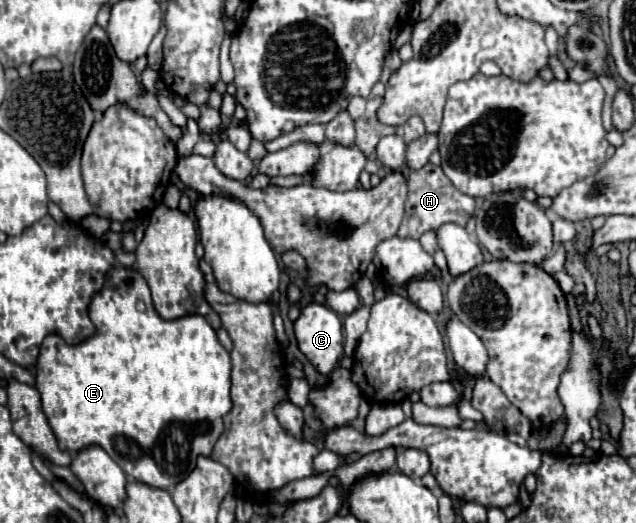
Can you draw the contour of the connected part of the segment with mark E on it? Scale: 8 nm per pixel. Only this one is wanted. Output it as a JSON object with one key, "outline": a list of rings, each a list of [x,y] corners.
{"outline":[[[118,265],[116,269],[112,269],[112,273],[108,273],[108,281],[104,283],[104,289],[100,293],[96,293],[96,297],[92,299],[88,313],[92,317],[92,323],[96,325],[96,337],[90,337],[88,341],[84,341],[80,345],[68,345],[68,343],[64,343],[62,337],[48,335],[40,347],[40,357],[36,363],[36,389],[42,395],[42,411],[48,419],[48,425],[52,427],[58,447],[62,451],[78,453],[90,445],[98,445],[124,469],[126,475],[134,477],[140,483],[146,483],[148,487],[170,491],[170,489],[174,489],[174,485],[184,481],[196,469],[196,459],[200,455],[204,455],[204,457],[212,455],[212,449],[224,431],[222,417],[232,409],[232,399],[230,399],[232,359],[230,359],[230,353],[220,345],[216,331],[210,327],[210,323],[202,315],[186,315],[176,321],[164,321],[152,307],[148,283],[134,267],[126,269],[126,267]]]}

